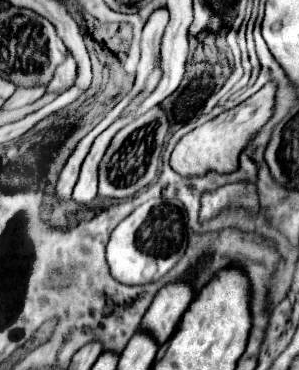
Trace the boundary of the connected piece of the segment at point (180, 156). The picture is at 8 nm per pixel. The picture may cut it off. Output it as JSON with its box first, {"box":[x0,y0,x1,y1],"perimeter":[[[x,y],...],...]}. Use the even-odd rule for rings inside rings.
{"box":[171,80,277,176],"perimeter":[[[271,80],[259,92],[255,92],[245,102],[241,102],[239,106],[221,112],[213,120],[209,120],[209,122],[201,124],[199,128],[191,130],[189,134],[185,134],[177,142],[177,146],[171,154],[171,168],[183,176],[195,176],[195,174],[201,174],[207,170],[217,170],[217,172],[237,170],[239,154],[243,152],[243,148],[247,148],[247,144],[257,136],[257,132],[273,116],[275,92],[277,92],[277,82]]]}

